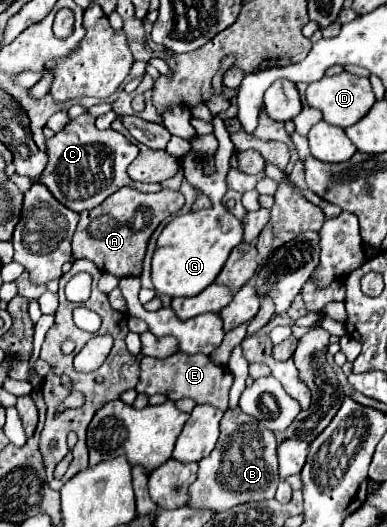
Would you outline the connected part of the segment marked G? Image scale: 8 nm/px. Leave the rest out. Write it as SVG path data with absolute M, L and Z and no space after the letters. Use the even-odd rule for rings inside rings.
M218 115L213 116L212 124L219 144L214 155L216 170L213 174L216 175L204 173L202 162L194 152L185 154L181 161L186 180L208 196L213 205L211 209L201 209L201 211L191 211L187 215L179 215L171 223L167 223L157 239L157 249L153 255L151 277L153 277L155 291L171 295L171 297L201 293L207 285L211 285L215 281L215 277L221 271L221 265L225 265L231 249L237 243L241 243L241 223L237 217L233 217L225 209L221 202L227 191L226 176L230 168L234 145L223 120Z

